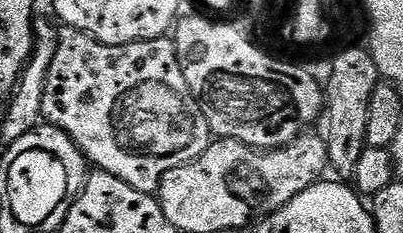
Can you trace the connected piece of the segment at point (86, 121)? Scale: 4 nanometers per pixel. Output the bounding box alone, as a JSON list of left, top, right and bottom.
[43,28,213,194]

